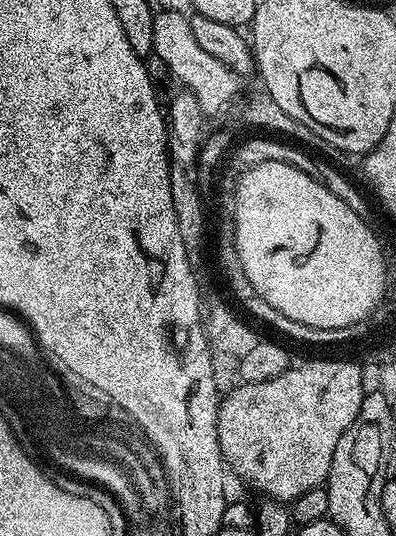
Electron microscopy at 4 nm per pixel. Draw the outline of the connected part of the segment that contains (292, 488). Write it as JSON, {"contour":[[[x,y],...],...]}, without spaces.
{"contour":[[[307,360],[304,364],[298,364],[296,363],[294,366],[285,369],[281,374],[277,374],[277,378],[269,378],[256,384],[240,383],[220,399],[219,413],[217,414],[217,438],[221,446],[224,465],[230,471],[232,468],[249,487],[264,492],[264,497],[276,502],[293,501],[301,494],[305,494],[305,490],[313,490],[326,485],[329,466],[333,462],[333,450],[337,450],[337,442],[341,438],[341,434],[345,430],[349,430],[349,422],[353,422],[353,418],[357,418],[357,410],[361,410],[361,402],[365,395],[362,386],[363,369],[351,360]]]}

